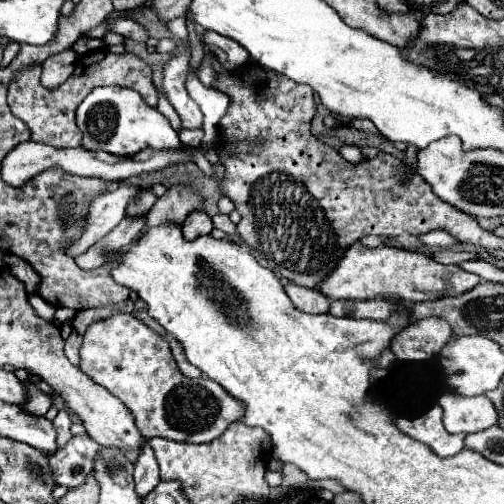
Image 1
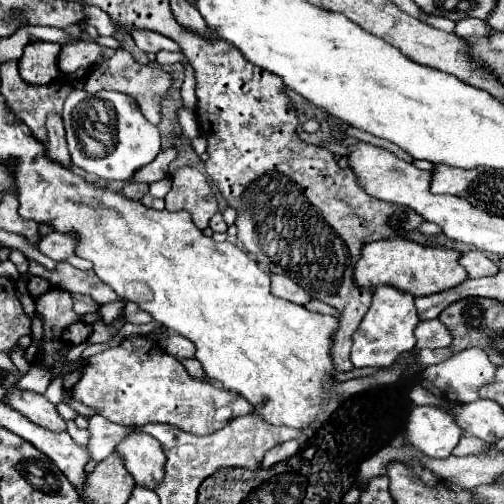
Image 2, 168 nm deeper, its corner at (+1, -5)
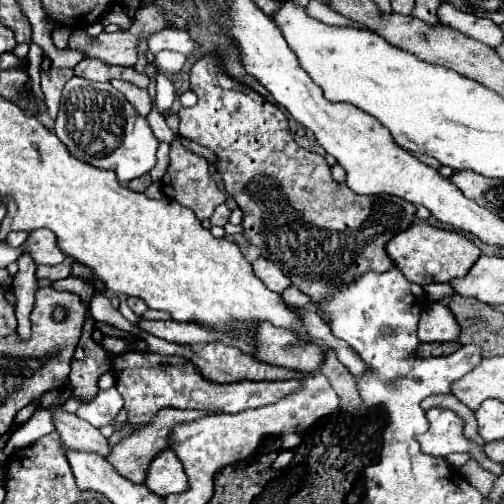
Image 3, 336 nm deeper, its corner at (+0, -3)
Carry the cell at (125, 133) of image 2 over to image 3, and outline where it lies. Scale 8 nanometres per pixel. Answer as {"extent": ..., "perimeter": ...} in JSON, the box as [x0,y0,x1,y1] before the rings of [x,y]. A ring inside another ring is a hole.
{"extent":[54,76,158,184],"perimeter":[[[80,76],[70,78],[64,86],[54,134],[74,158],[100,170],[116,172],[120,184],[128,184],[130,180],[148,174],[156,164],[158,140],[154,138],[148,120],[136,112],[124,94],[106,94]]]}

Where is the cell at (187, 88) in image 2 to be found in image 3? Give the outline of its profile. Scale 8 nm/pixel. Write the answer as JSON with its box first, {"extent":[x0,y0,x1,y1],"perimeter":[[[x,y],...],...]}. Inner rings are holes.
{"extent":[148,30,194,54],"perimeter":[[[160,30],[148,36],[148,48],[150,52],[160,52],[160,50],[174,50],[180,54],[190,54],[194,48],[194,40],[190,38],[188,32],[182,30]]]}

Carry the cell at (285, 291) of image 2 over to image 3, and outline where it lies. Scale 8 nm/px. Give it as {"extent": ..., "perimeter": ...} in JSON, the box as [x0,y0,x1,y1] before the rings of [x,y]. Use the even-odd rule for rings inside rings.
{"extent":[252,258,292,294],"perimeter":[[[258,258],[258,260],[254,260],[252,262],[252,266],[254,266],[254,272],[256,272],[256,276],[266,284],[266,288],[270,288],[272,292],[278,292],[278,294],[282,294],[292,282],[290,282],[290,278],[276,266],[276,264],[272,264],[270,260],[266,260],[266,258]]]}

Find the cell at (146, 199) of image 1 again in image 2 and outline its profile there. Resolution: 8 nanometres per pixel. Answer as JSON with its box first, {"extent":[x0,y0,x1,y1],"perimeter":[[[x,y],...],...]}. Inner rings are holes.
{"extent":[121,182,149,200],"perimeter":[[[127,182],[121,190],[127,198],[131,200],[141,200],[149,192],[149,184],[137,184],[137,182]]]}

